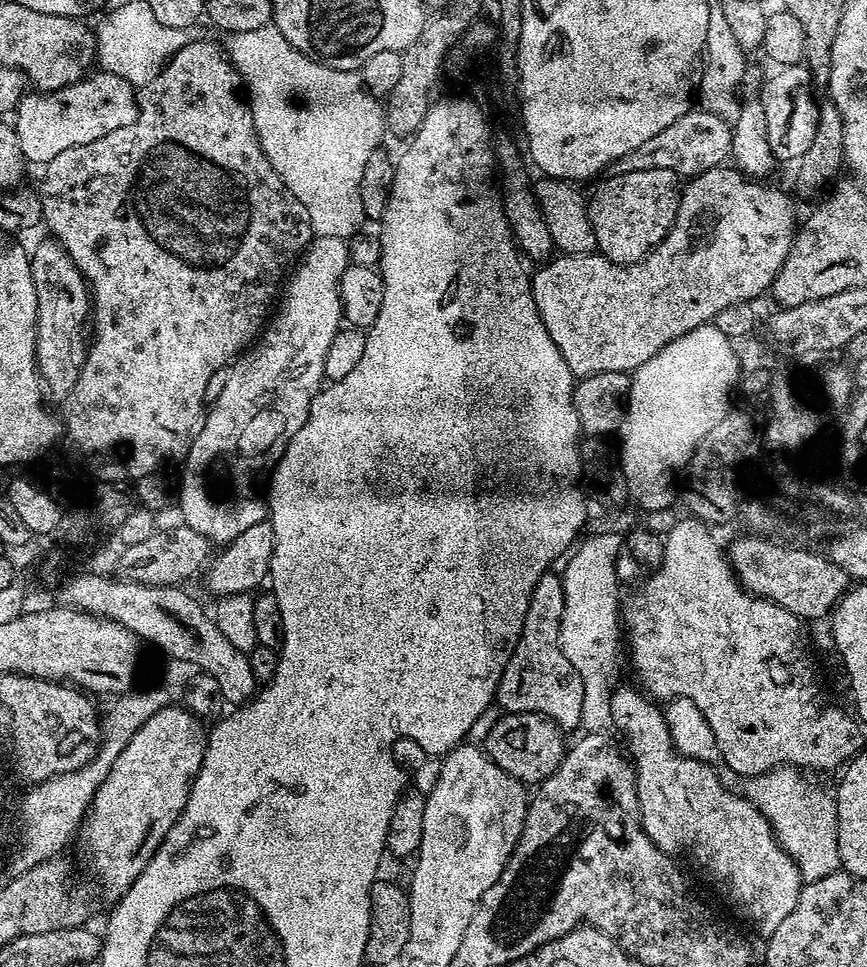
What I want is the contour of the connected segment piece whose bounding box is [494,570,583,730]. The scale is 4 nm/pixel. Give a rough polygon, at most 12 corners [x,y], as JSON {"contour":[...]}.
{"contour":[[545,572],[496,687],[505,713],[579,729],[582,679],[559,646],[563,582]]}

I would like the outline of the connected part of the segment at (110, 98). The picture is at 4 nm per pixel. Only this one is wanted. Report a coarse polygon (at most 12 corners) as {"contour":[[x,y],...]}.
{"contour":[[96,70],[14,109],[25,161],[130,126],[137,89]]}

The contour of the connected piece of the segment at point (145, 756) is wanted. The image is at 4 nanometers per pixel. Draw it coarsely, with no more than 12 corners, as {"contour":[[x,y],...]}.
{"contour":[[162,706],[78,829],[112,898],[180,817],[205,725]]}

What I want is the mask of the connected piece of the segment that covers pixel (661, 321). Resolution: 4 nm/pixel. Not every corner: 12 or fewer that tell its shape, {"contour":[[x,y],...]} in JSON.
{"contour":[[691,177],[637,264],[557,255],[534,306],[573,377],[631,374],[767,293],[780,188]]}

